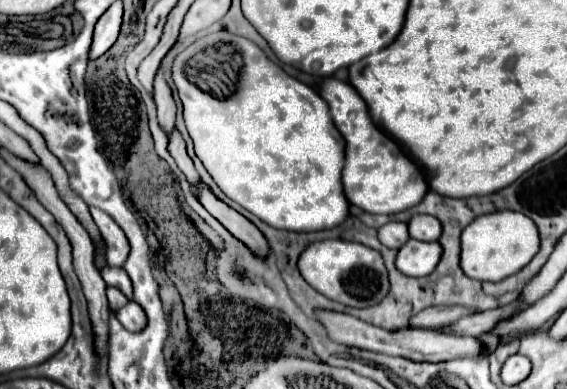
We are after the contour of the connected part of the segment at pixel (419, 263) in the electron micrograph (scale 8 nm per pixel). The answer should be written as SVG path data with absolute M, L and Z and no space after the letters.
M408 240L396 254L396 268L406 276L426 276L434 270L440 254L438 242Z

